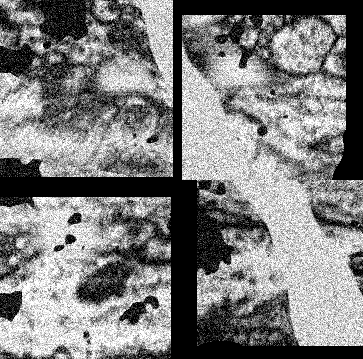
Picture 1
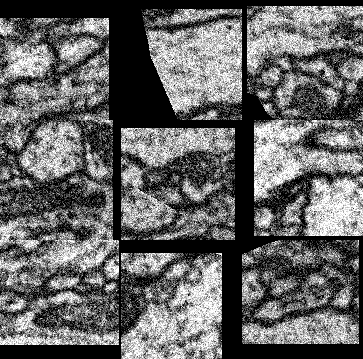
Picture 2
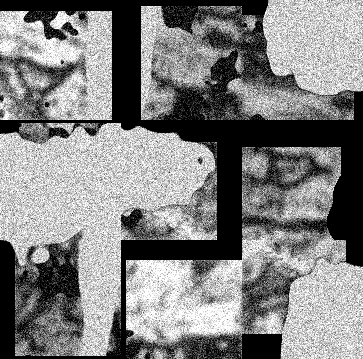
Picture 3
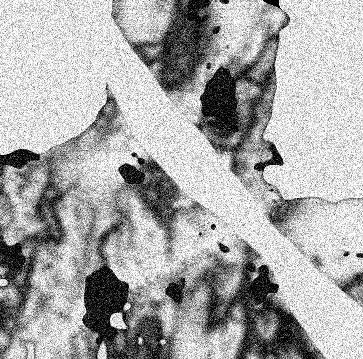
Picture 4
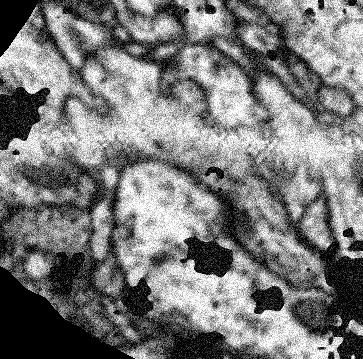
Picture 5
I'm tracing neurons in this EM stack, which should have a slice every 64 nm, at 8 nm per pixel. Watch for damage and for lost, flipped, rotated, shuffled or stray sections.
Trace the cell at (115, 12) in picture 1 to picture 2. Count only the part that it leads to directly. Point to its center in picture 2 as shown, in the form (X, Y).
(10, 302)

